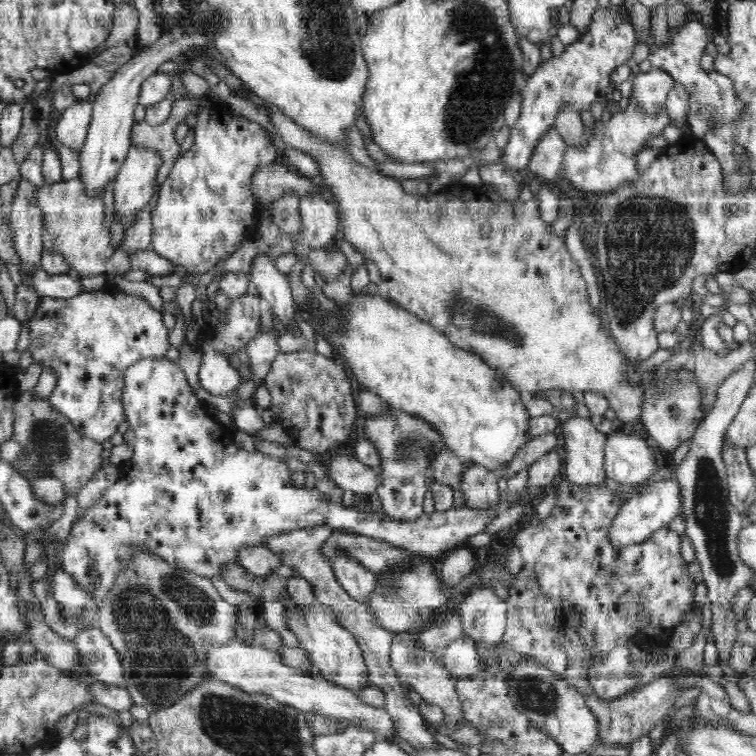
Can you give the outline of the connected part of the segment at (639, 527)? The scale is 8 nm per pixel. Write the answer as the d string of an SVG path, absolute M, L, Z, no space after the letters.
M676 478L658 482L651 481L646 485L639 485L638 490L636 496L621 504L618 514L610 526L610 540L615 547L644 542L654 532L668 527L676 516L681 515L682 494Z

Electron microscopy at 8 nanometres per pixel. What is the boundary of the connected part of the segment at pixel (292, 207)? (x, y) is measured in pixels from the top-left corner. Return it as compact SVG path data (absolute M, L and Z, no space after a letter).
M286 194L286 196L272 202L270 216L282 234L286 233L293 237L298 232L302 232L302 216L300 215L302 200L304 198L297 194Z

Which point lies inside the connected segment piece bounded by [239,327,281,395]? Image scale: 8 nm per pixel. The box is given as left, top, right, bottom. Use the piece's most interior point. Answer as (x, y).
(263, 351)

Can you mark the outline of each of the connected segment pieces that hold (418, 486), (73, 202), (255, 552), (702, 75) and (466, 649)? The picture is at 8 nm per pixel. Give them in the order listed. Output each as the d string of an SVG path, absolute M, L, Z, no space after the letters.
M388 406L388 410L380 416L367 416L364 436L380 453L381 486L376 492L381 500L386 518L400 522L414 521L424 514L422 504L424 495L434 483L431 471L431 454L428 446L434 449L449 449L441 436L431 427L429 422Z
M80 176L58 181L47 186L38 187L36 190L37 206L43 215L43 245L44 250L54 250L66 260L67 264L78 271L80 276L93 276L107 274L110 270L109 259L114 255L111 230L104 224L106 204L103 195L88 195L84 181Z
M244 546L238 550L238 563L250 574L263 577L282 566L284 561L266 546Z
M687 20L681 27L669 28L671 39L663 45L656 45L652 35L646 36L649 48L649 61L653 68L666 71L676 83L684 85L690 97L688 102L688 120L690 132L698 138L712 126L726 126L737 121L743 115L745 104L737 97L733 80L719 72L706 71L700 65L700 58L706 52L706 43L713 40L716 29L709 28L697 20Z
M460 637L449 642L445 647L444 666L455 678L466 679L480 675L483 670L480 666L480 654L477 643L471 637Z

